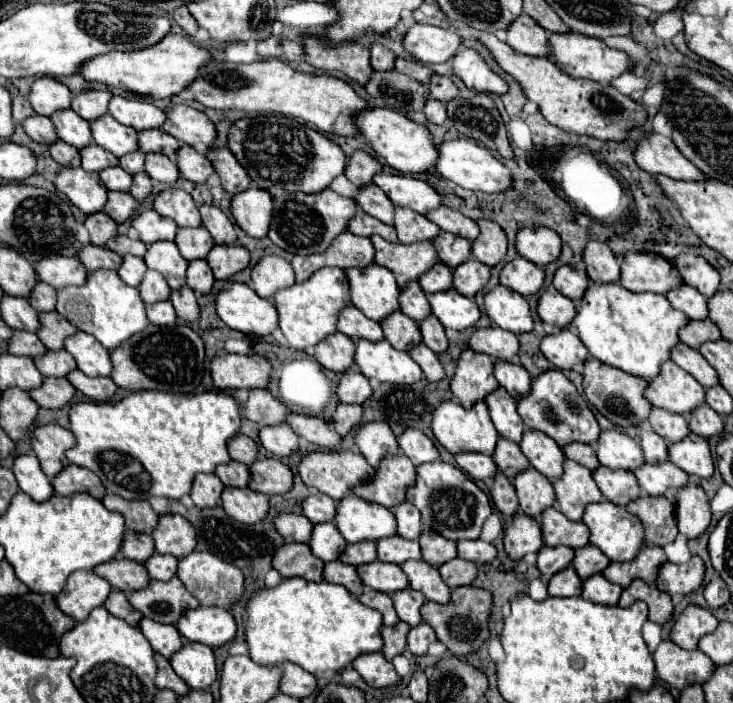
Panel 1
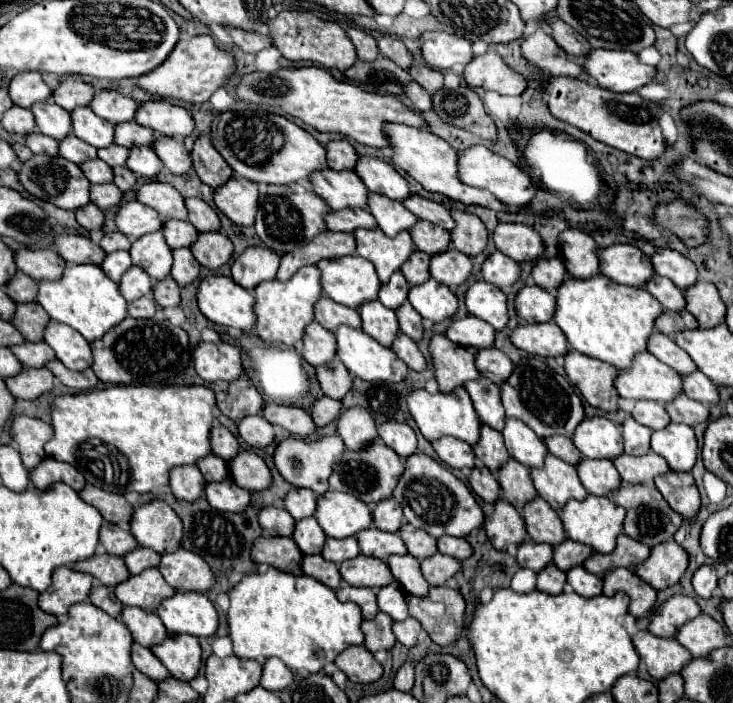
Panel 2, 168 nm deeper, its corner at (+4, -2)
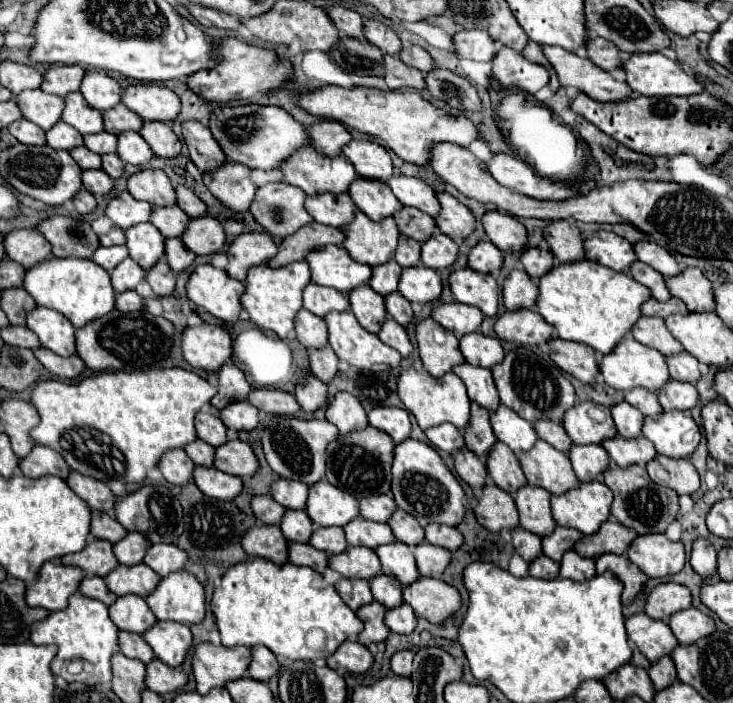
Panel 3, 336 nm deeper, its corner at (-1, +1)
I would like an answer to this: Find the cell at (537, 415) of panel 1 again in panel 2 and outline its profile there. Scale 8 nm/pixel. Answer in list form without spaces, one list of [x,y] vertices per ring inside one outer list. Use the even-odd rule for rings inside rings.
[[[526,357],[516,367],[512,377],[500,385],[502,405],[506,409],[506,417],[514,417],[524,421],[538,437],[546,439],[552,435],[572,437],[572,431],[584,419],[584,407],[574,387],[566,377],[552,371],[542,357]]]

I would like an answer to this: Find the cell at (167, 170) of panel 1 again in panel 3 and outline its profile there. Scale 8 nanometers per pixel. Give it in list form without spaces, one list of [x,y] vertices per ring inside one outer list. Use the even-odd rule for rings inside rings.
[[[121,132],[117,136],[117,156],[123,162],[135,164],[135,166],[147,166],[153,152],[149,144],[139,136],[139,132]]]

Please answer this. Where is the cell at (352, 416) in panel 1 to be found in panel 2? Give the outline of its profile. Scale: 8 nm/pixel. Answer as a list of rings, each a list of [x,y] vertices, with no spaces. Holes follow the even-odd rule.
[[[330,397],[318,399],[318,401],[312,405],[312,409],[310,409],[310,415],[312,415],[312,419],[314,419],[314,423],[316,423],[318,427],[326,427],[328,423],[336,421],[340,413],[342,413],[342,403],[340,403],[340,401],[334,401],[334,399],[330,399]]]

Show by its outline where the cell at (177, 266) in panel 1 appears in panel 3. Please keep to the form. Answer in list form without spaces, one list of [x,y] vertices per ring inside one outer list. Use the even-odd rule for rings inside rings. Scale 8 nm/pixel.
[[[145,222],[145,224],[135,224],[133,228],[125,230],[125,238],[127,238],[127,248],[129,248],[129,256],[143,268],[151,268],[155,262],[159,262],[163,258],[163,242],[165,238],[161,236],[161,232]]]

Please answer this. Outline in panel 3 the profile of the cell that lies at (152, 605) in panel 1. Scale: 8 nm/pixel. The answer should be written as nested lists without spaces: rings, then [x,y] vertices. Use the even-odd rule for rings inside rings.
[[[119,564],[105,576],[107,588],[115,592],[117,596],[125,594],[137,594],[137,596],[147,596],[157,588],[159,576],[147,566],[147,564],[135,564],[135,566],[123,566]]]

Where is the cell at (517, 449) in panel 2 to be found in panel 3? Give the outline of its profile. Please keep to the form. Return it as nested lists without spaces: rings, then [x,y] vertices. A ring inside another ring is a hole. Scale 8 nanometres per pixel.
[[[499,404],[499,408],[491,412],[489,420],[495,432],[495,438],[505,442],[515,454],[521,450],[527,452],[529,448],[533,448],[537,440],[533,424],[517,416],[511,408],[505,408],[505,404]]]

